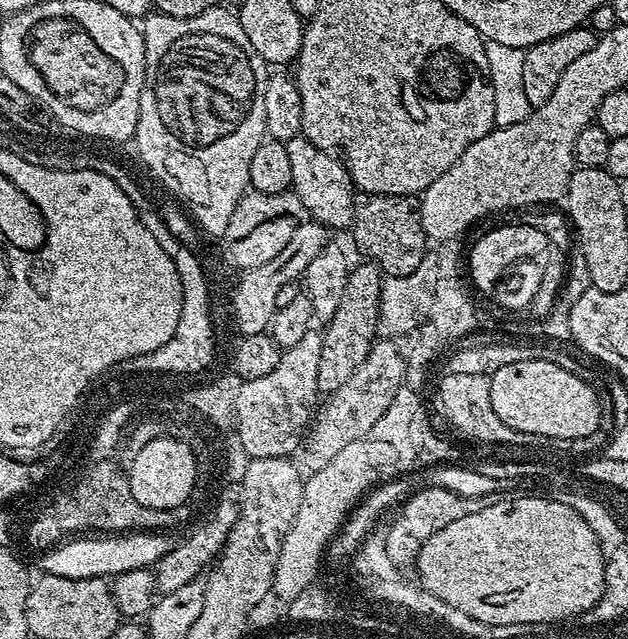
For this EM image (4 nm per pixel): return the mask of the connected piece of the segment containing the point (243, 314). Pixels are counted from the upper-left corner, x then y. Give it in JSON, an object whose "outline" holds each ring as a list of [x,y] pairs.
{"outline":[[[312,219],[302,220],[295,235],[291,235],[291,243],[287,243],[287,247],[283,247],[283,251],[279,251],[271,263],[263,263],[263,267],[255,267],[240,274],[241,282],[233,289],[233,317],[243,332],[261,335],[270,328],[273,315],[278,310],[275,294],[279,292],[279,287],[297,281],[304,274],[307,263],[311,263],[311,259],[315,259],[319,250],[326,246],[325,236],[327,230],[324,225]]]}

